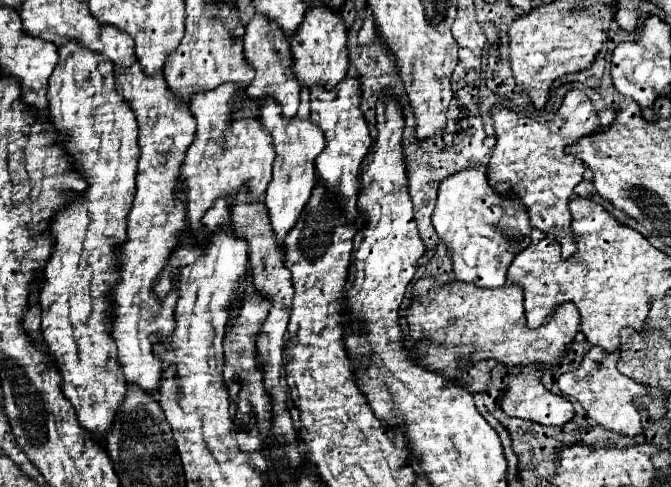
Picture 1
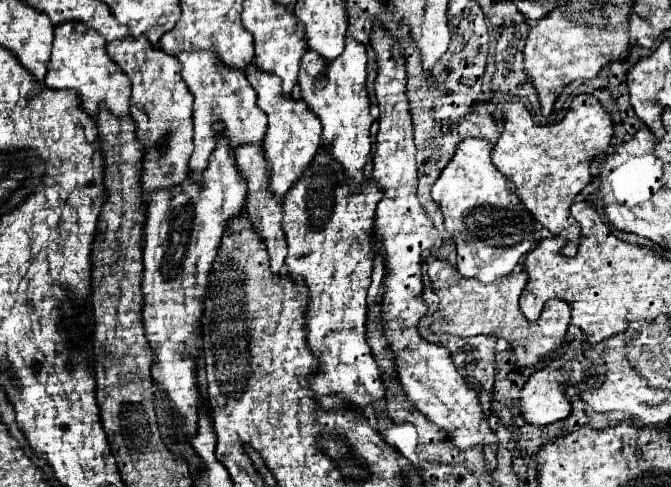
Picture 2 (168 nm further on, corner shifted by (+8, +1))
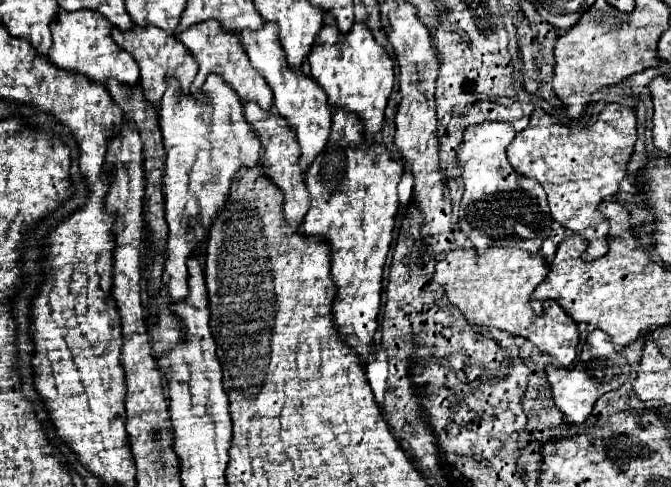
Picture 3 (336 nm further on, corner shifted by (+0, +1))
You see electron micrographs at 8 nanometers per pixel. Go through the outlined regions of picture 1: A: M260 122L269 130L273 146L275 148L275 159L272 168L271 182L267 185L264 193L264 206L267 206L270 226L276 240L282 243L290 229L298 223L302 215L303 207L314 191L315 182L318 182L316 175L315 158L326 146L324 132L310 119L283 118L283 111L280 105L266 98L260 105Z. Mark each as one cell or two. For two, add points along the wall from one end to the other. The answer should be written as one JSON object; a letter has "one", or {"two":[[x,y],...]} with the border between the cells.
{"A":"one"}

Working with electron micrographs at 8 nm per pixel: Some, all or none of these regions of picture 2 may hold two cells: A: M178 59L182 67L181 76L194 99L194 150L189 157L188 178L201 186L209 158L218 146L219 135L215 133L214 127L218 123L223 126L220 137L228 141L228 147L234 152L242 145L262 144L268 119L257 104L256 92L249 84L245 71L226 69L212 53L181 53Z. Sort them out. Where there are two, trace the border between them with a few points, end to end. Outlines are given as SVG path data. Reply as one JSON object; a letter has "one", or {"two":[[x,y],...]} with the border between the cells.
{"A":"one"}

